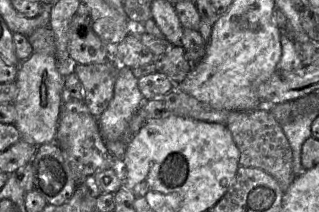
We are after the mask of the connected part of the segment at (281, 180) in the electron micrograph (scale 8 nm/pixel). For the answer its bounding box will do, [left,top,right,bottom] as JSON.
[225,106,296,192]

